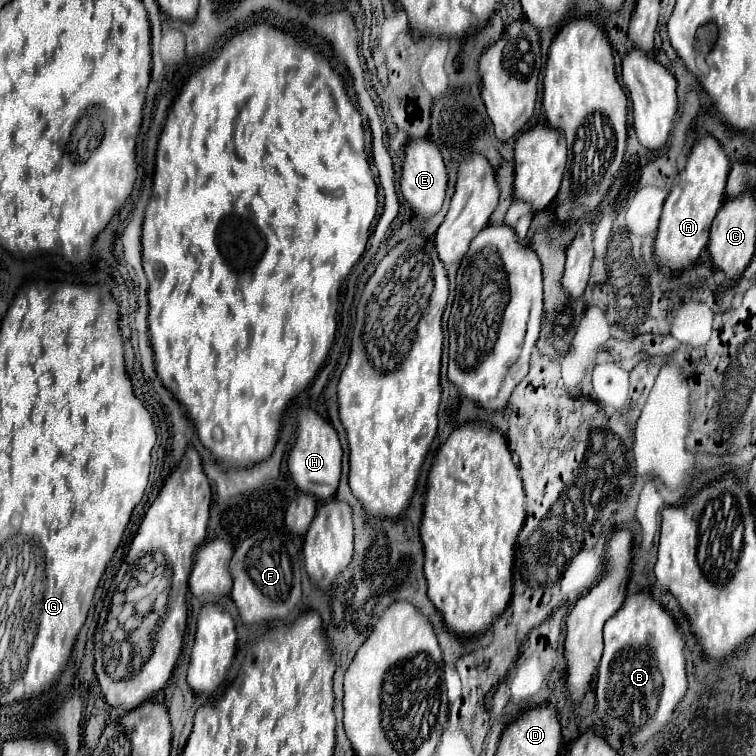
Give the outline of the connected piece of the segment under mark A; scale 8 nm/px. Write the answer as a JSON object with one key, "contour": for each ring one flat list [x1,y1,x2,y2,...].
{"contour":[[715,137,699,139,687,159,685,169,679,173,679,183,673,185,659,223,655,239,655,255,659,267,669,271,683,271,699,259,701,251,707,247,711,221,715,219,719,207,725,199,725,181,729,175,729,159]]}

